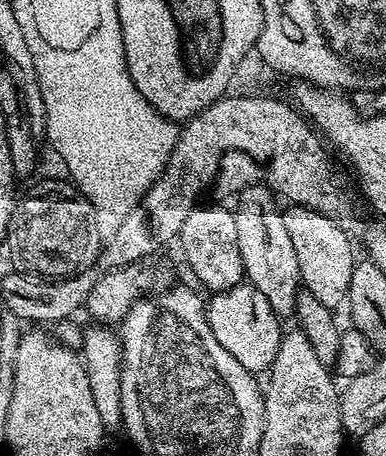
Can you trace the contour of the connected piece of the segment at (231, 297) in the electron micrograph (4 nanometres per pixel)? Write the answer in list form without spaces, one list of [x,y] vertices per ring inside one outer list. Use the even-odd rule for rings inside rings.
[[[241,283],[224,293],[212,293],[206,301],[206,312],[218,343],[222,343],[222,347],[226,347],[226,351],[246,367],[246,371],[253,375],[267,374],[278,355],[282,318],[270,303],[266,303],[266,295],[250,284]]]

